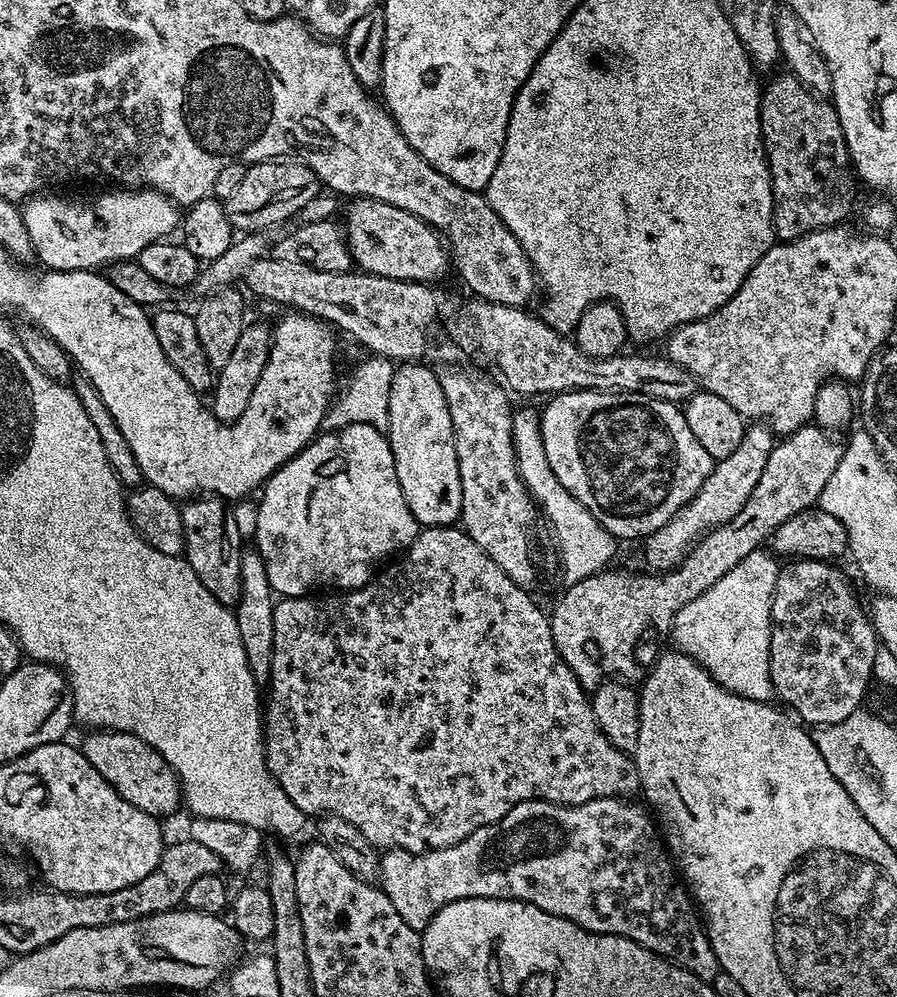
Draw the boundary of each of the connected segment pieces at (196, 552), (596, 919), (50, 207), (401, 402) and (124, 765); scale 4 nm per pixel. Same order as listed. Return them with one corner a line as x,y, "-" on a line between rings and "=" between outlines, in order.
208,494
203,498
189,499
180,513
184,531
183,555
188,565
218,602
235,606
240,601
242,590
242,541
231,507
220,497
=
607,796
601,800
591,800
585,804
551,804
549,800
527,800
521,804
513,804
512,809
496,824
487,824
485,828
474,830
474,834
470,834
452,848
435,848
432,852
407,852
401,848
387,849
380,857
378,880
384,889
384,893
390,898
390,902
394,902
394,910
398,910
398,914
402,914
404,921
417,930
426,927
438,914
438,910
450,902
458,902
466,898
524,900
526,903
538,906
542,910
550,910
552,914
562,914
563,917
582,923
589,928
631,936
635,941
641,941
643,945
650,946
650,948
657,948
660,953
667,953
667,956
681,961
683,965
691,966
699,980
715,981
716,975
722,969
714,952
712,940
708,937
705,921
702,919
689,889
682,883
681,877
678,875
677,865
674,863
654,820
654,825
652,825
651,818
638,805
632,803
636,802
628,798
=
150,188
116,190
113,196
96,196
85,204
48,195
31,197
22,211
35,259
54,272
100,270
117,261
135,261
146,246
171,237
182,220
176,201
=
404,362
390,382
390,418
387,438
394,454
394,470
410,506
410,514
423,527
446,528
455,525
462,510
462,478
458,474
458,450
450,406
442,394
440,377
424,362
=
92,730
87,735
82,743
85,758
117,794
130,802
130,806
138,806
138,810
157,818
172,816
182,808
180,778
154,746
129,732

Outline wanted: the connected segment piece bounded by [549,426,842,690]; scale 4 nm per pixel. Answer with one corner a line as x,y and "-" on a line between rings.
805,426
783,437
773,447
766,462
766,470
762,470
762,478
758,478
758,486
754,486
754,494
750,494
746,506
742,506
742,510
738,510
738,514
734,514
730,522
713,528
705,536
701,536
699,543
677,568
661,574
653,572
636,574
606,568
576,584
569,585
557,602
554,612
551,612
549,624
555,648
566,664
574,670
580,684
585,689
594,690
612,677
625,683
639,683
643,679
644,670
636,660
636,648
649,633
647,631
652,627
664,632
669,631
673,618
683,606
698,598
699,594
710,590
710,586
714,586
714,582
718,582
718,578
723,578
729,570
734,570
734,566
738,566
738,562
742,562
746,554
757,551
788,518
811,509
819,501
822,490
826,490
826,482
830,482
830,474
838,470
842,444
836,439
835,435
829,434
819,426

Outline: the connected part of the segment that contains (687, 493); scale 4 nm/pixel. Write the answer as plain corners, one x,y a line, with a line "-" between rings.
557,392
549,400
552,401
540,412
540,430
542,445
545,446
546,450
546,459
550,462
555,477
558,478
559,482
562,482
562,486
574,498
580,500
582,506
588,508
590,514
594,514
594,518
601,523
602,527
605,527
610,534
621,541
636,539
639,541
654,530
666,526
666,522
670,522
670,518
674,518
690,502
690,498
694,498
694,494
698,494
702,482
706,482
706,478
712,473
712,464
707,450
693,446
696,444
694,430
690,430
680,404
671,404
668,400
650,398
633,392

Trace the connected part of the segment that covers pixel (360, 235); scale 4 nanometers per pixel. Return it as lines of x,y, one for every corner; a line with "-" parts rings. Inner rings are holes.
356,198
348,208
348,217
342,220
344,235
355,267
362,272
378,274
395,280
414,280
417,282
436,282
444,271
450,268
450,252
441,235
435,228
422,222
414,214
406,210
398,210
398,206
390,206
381,200
365,200

